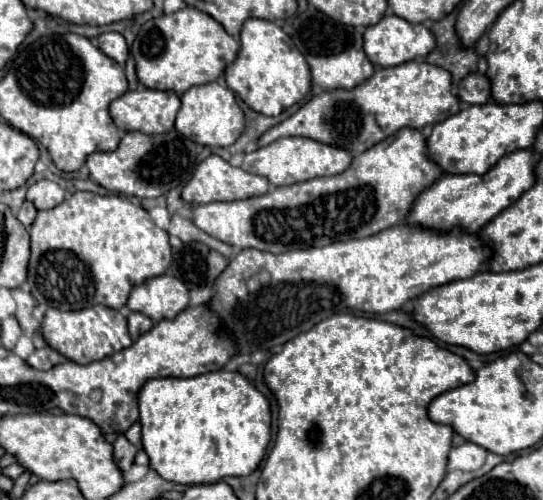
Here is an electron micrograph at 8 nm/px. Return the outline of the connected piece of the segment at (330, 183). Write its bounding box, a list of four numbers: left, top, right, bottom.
[193,129,443,253]

